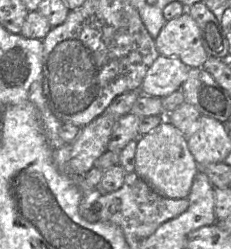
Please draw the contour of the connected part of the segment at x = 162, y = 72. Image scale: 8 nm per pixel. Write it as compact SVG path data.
M159 55L148 69L139 92L163 98L181 88L189 68L180 60Z

